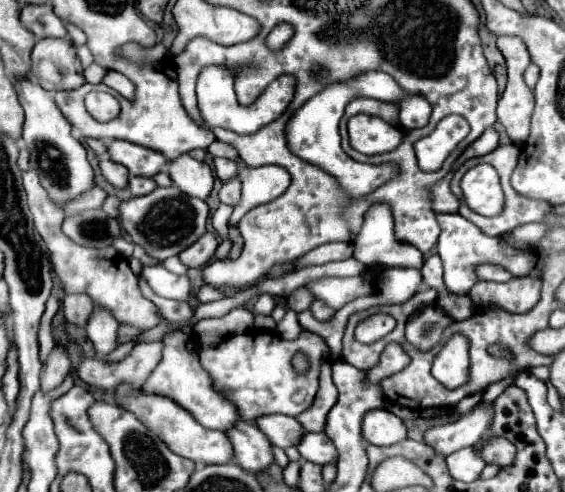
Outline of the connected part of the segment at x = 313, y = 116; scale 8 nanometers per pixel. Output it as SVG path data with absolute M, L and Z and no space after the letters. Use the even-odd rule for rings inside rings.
M375 70L361 72L361 74L357 74L357 76L349 78L349 80L331 82L319 94L315 94L311 100L307 100L299 110L295 110L295 114L289 118L289 122L285 126L287 148L297 158L301 158L301 160L321 168L329 176L333 176L337 180L337 184L341 186L341 190L349 198L365 198L365 196L369 196L387 178L391 178L391 174L395 174L395 166L361 164L361 162L355 162L353 158L349 158L341 148L339 120L341 120L343 110L349 104L349 100L357 96L397 103L399 105L399 120L401 120L401 126L405 130L423 128L429 122L429 116L431 116L431 106L429 106L429 102L425 98L419 98L419 96L413 96L413 94L405 92L389 74L375 72Z

